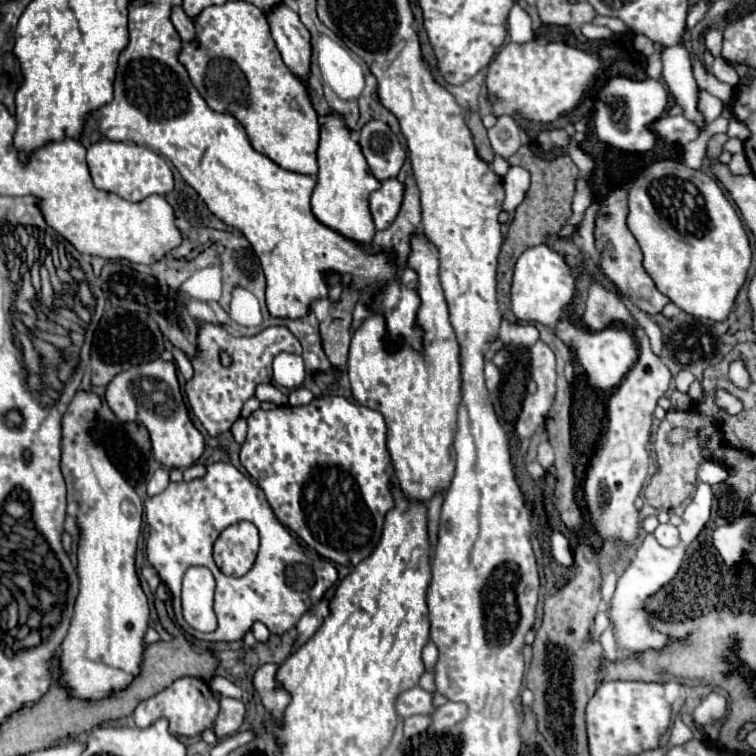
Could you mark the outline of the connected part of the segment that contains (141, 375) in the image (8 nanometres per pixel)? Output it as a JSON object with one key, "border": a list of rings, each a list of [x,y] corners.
{"border":[[[162,359],[118,373],[106,389],[106,401],[122,423],[144,423],[150,433],[154,459],[166,469],[186,469],[204,453],[204,437],[194,427],[180,393],[176,367]]]}

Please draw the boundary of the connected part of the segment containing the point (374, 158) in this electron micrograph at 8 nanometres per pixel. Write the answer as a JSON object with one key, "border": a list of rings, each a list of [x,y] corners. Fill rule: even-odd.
{"border":[[[370,121],[360,131],[360,145],[370,171],[378,181],[396,177],[406,153],[400,147],[398,137],[384,121]]]}

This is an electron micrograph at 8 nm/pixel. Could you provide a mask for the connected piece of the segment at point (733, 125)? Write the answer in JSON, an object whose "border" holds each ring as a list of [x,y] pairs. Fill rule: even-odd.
{"border":[[[730,119],[730,127],[728,127],[728,137],[738,137],[742,141],[748,139],[748,129],[738,121],[738,119]]]}

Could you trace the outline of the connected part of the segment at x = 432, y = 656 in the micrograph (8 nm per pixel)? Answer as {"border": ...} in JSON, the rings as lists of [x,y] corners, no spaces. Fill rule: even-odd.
{"border":[[[428,641],[428,643],[426,643],[426,647],[424,647],[424,651],[422,651],[424,665],[426,665],[428,669],[432,669],[432,667],[434,667],[434,663],[436,663],[436,657],[438,657],[438,649],[436,649],[436,645],[434,645],[432,641]]]}

